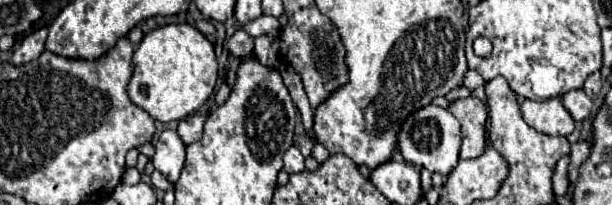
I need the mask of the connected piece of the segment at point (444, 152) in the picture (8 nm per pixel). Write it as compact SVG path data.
M437 105L423 107L421 111L409 115L397 133L397 149L407 163L425 167L431 173L441 173L441 175L447 175L457 165L459 145L461 145L459 121L447 109Z

